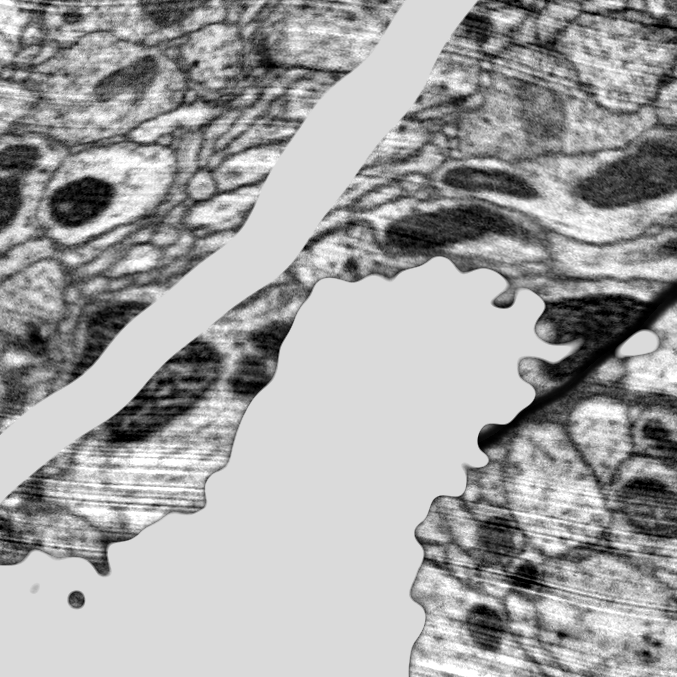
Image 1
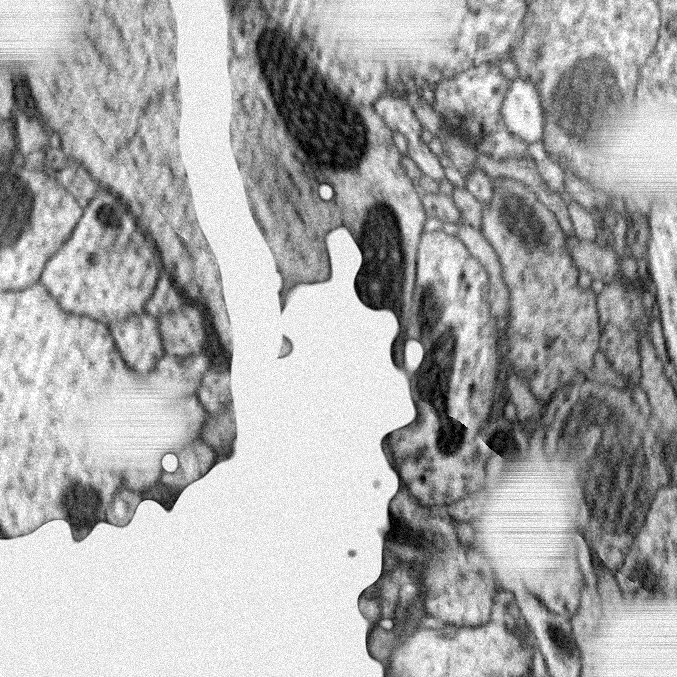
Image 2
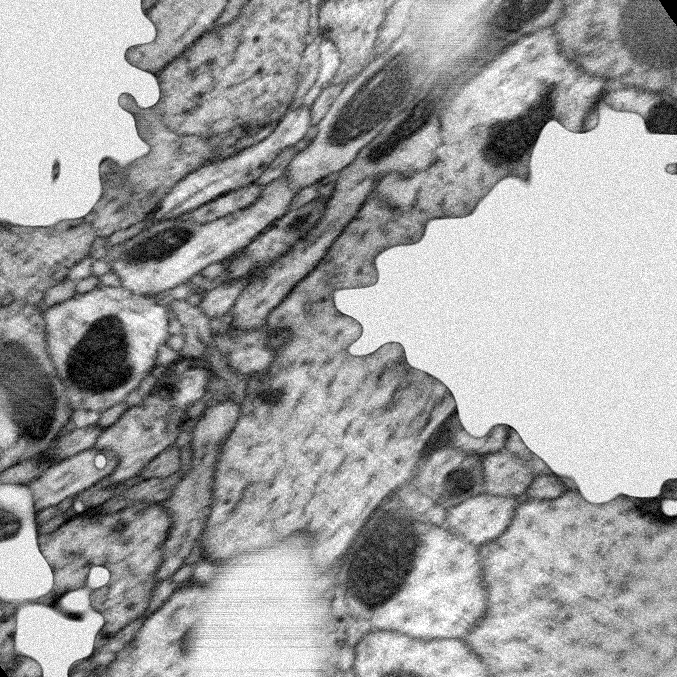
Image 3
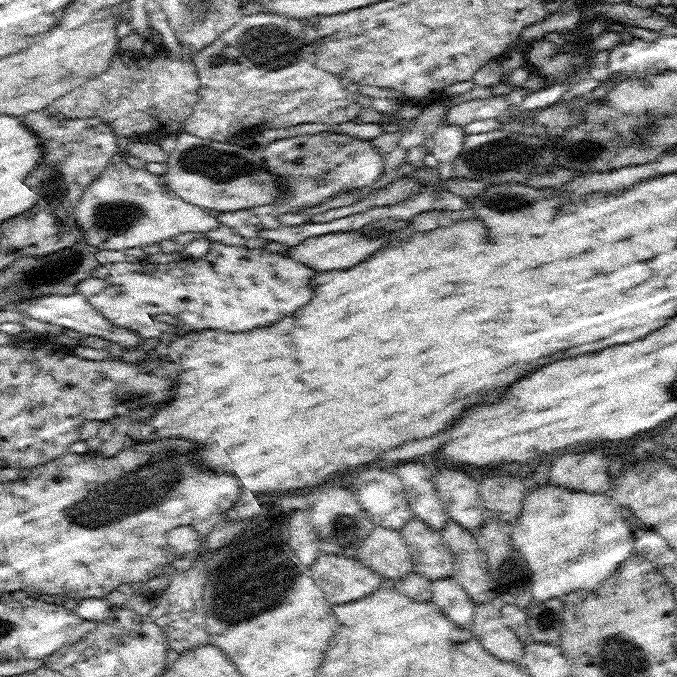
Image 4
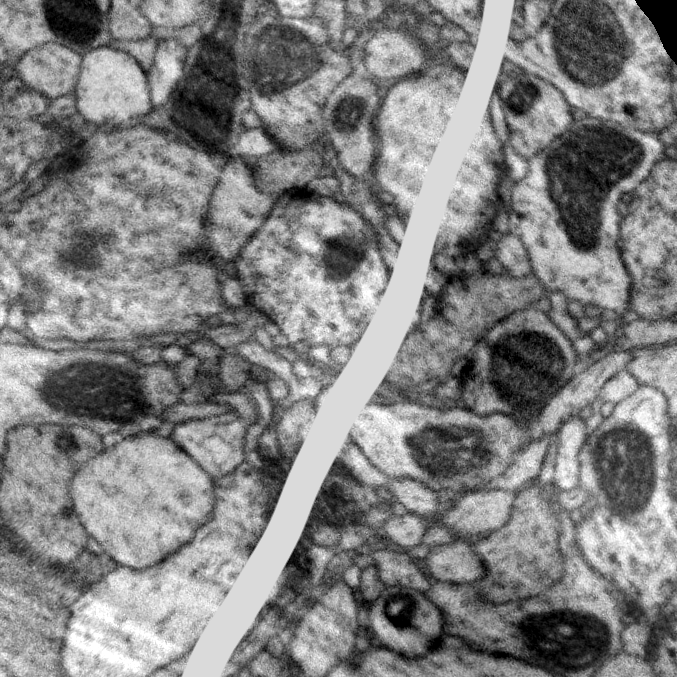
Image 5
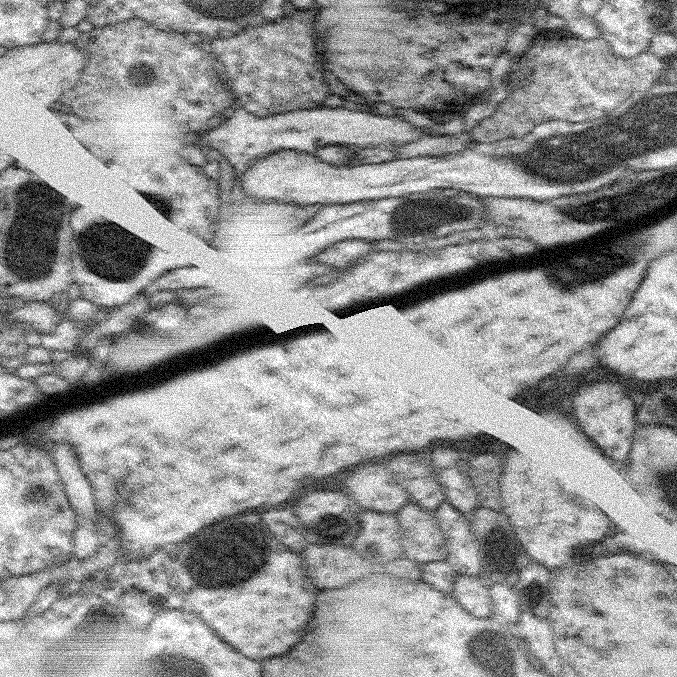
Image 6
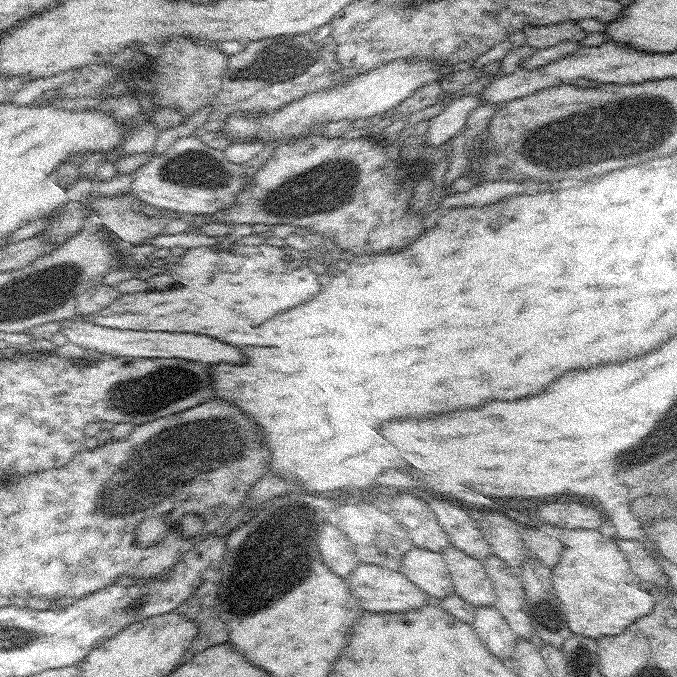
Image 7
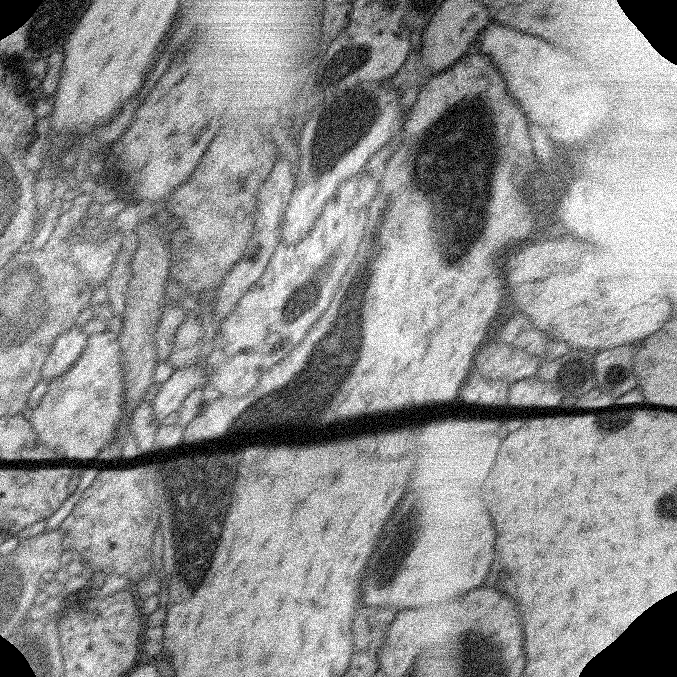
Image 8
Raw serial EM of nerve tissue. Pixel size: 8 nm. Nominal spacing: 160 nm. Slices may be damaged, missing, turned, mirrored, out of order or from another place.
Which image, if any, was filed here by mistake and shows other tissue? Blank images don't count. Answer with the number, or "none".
5

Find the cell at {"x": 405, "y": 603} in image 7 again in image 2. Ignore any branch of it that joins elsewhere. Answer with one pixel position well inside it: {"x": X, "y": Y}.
{"x": 137, "y": 341}

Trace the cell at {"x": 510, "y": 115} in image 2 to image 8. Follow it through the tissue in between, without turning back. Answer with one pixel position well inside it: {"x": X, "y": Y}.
{"x": 69, "y": 347}

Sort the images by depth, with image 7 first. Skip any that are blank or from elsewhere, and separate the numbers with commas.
7, 4, 3, 6, 1, 8, 2

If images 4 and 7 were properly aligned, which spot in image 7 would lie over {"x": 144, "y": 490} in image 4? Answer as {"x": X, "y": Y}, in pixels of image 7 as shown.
{"x": 148, "y": 478}

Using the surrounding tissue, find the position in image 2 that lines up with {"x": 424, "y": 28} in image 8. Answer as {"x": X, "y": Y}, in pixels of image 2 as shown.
{"x": 534, "y": 616}

